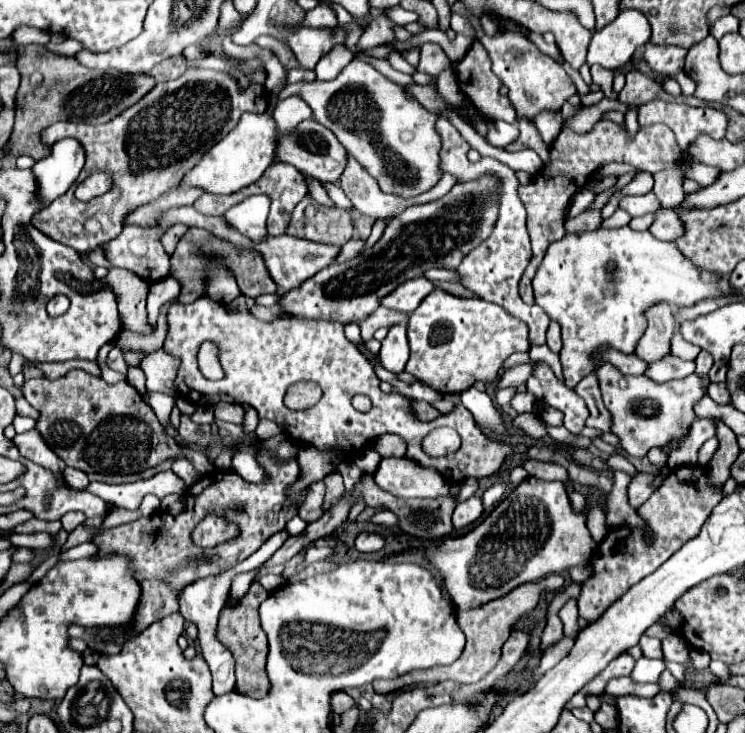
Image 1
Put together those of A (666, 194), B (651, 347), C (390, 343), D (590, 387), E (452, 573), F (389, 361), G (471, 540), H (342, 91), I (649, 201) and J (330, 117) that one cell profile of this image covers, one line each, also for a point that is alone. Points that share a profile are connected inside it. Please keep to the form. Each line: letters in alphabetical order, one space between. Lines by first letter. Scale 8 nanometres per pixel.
A
B
C F
D
E G
H J
I

